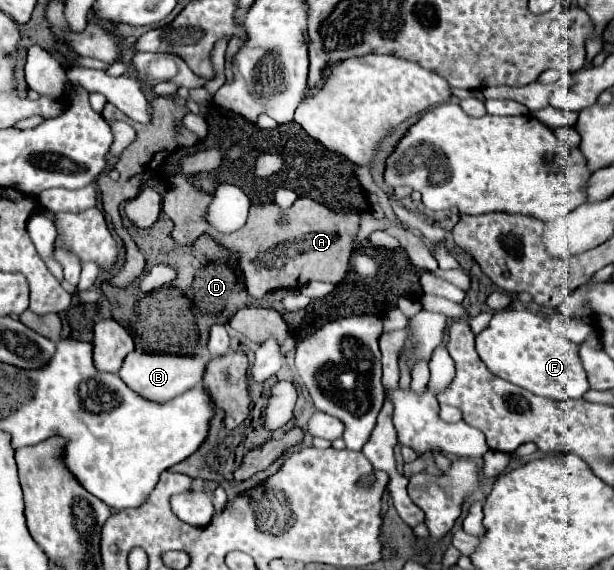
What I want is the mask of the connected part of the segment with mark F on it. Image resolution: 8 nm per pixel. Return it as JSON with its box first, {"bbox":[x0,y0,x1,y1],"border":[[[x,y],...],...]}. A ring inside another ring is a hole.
{"bbox":[476,310,588,400],"border":[[[500,310],[486,330],[476,336],[476,350],[482,362],[500,378],[522,386],[550,400],[582,398],[588,392],[588,378],[578,356],[578,344],[556,336],[548,322],[528,310]]]}

